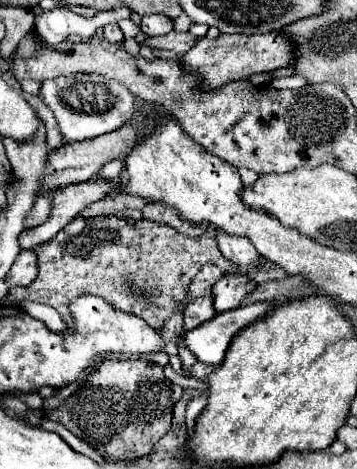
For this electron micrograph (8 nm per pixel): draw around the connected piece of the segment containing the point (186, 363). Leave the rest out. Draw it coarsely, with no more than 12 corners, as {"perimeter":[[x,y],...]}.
{"perimeter":[[182,339],[178,342],[178,355],[183,368],[190,371],[197,362]]}

